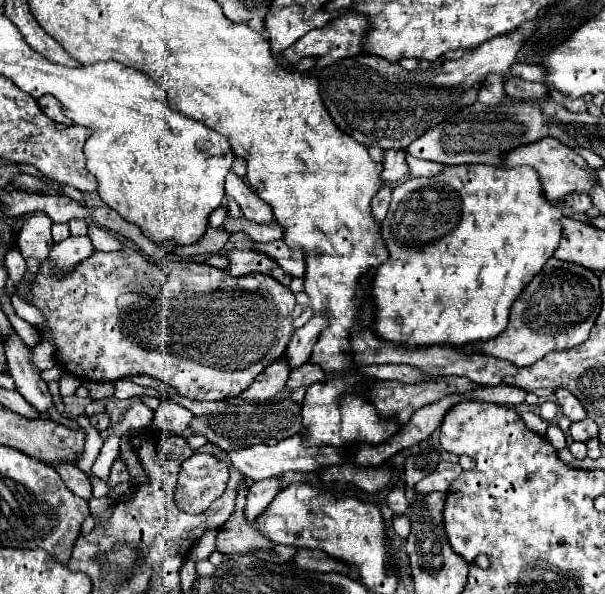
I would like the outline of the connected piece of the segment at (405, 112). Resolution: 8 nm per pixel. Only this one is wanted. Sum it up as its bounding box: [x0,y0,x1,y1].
[317,19,537,149]

